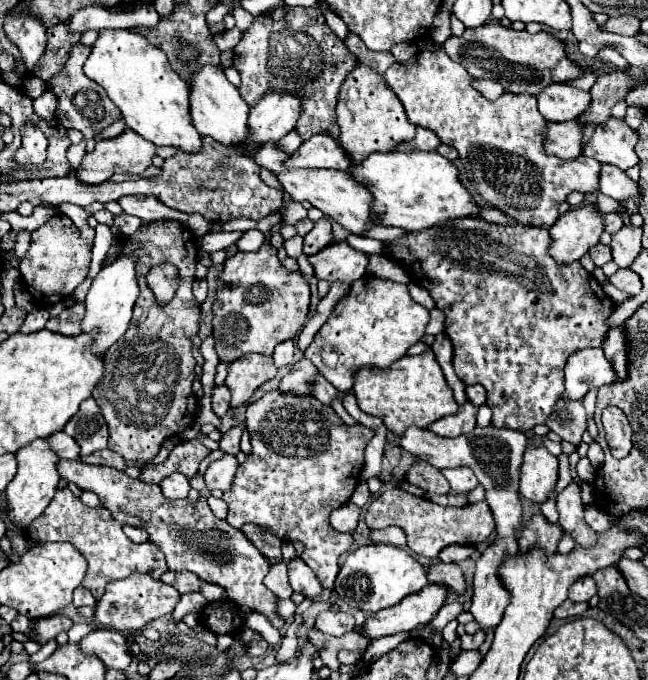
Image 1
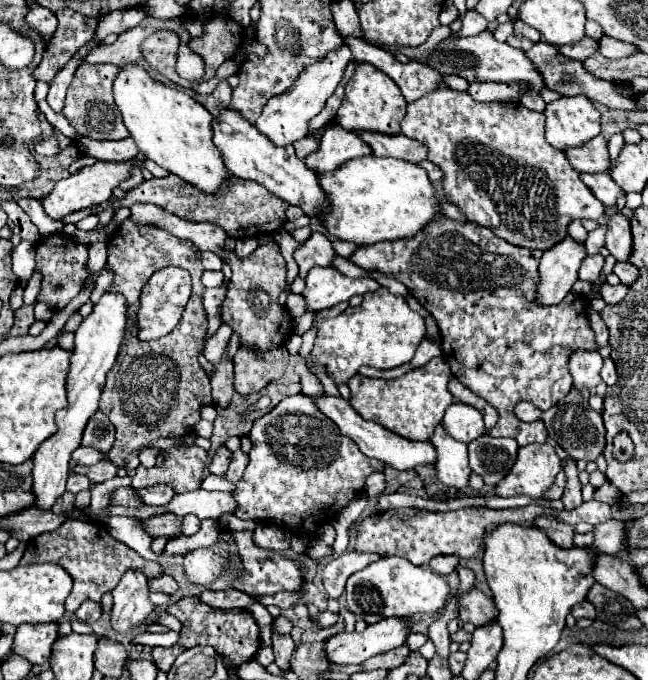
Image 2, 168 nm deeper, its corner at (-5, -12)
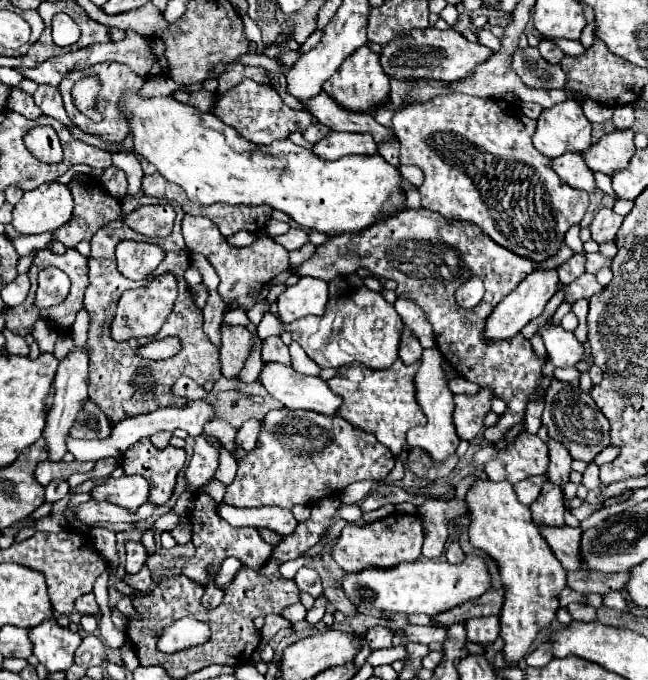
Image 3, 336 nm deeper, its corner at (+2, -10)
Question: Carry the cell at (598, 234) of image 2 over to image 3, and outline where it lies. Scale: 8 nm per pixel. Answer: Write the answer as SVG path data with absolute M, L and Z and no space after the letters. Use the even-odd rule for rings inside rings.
M563 244L563 246L561 246L561 250L559 250L553 258L549 258L549 260L545 260L545 262L543 262L543 266L545 266L545 268L555 268L555 266L561 266L561 264L563 264L563 262L567 262L573 254L575 254L575 252L573 252L567 244Z

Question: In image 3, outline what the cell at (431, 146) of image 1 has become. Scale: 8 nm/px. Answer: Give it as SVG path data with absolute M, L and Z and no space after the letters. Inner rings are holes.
M325 92L317 94L315 98L311 98L309 102L303 102L303 104L311 110L313 116L319 118L319 122L323 126L329 126L331 130L337 130L337 132L367 132L375 138L377 144L383 144L383 142L389 142L389 140L395 138L393 130L375 122L375 118L371 114L353 114L349 110L343 110Z

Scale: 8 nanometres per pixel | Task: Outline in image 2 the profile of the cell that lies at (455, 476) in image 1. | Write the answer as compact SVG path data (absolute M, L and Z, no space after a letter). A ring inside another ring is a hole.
M442 424L436 426L432 438L428 440L436 448L436 474L438 480L446 486L454 486L462 490L468 484L470 466L468 466L468 446L464 442L448 436Z

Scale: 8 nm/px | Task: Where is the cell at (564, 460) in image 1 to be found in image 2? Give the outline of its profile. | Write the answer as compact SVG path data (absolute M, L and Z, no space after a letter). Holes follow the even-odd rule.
M560 472L560 474L556 476L554 484L544 492L544 498L550 498L550 500L558 500L558 498L562 498L564 484L566 484L566 476L564 476L564 472Z

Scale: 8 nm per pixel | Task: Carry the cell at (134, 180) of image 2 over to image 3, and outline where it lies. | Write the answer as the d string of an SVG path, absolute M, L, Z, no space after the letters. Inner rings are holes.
M109 166L101 178L101 186L105 188L105 192L117 200L125 198L127 194L127 176L123 170L115 168L115 166Z

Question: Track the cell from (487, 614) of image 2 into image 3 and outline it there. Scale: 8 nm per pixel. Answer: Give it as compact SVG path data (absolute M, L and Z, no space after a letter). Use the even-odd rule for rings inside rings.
M499 616L469 618L465 622L465 630L467 630L467 640L487 646L487 644L495 642L499 636Z

